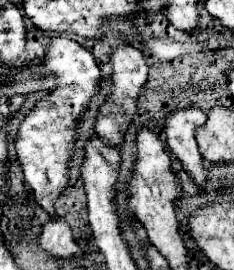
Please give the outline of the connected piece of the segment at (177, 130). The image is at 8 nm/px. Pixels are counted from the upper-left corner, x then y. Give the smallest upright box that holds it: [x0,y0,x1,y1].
[166,109,208,191]

